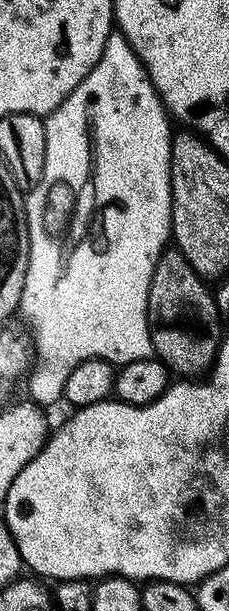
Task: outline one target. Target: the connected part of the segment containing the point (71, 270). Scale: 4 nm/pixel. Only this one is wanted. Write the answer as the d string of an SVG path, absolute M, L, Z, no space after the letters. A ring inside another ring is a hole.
M117 30L110 32L101 59L85 76L84 81L80 82L60 107L45 119L44 174L37 186L29 189L25 197L30 256L20 305L20 316L26 319L25 327L32 341L33 355L36 357L28 373L28 381L30 380L28 396L39 406L54 404L57 400L63 399L68 374L72 374L72 370L80 366L80 362L98 356L112 365L121 366L128 362L148 360L154 356L154 343L150 337L148 322L148 294L156 262L172 240L169 231L158 232L158 216L161 215L162 220L166 222L172 218L171 146L174 132L170 124L172 125L169 113L163 106L154 83L148 78L139 56L128 46L122 32Z

